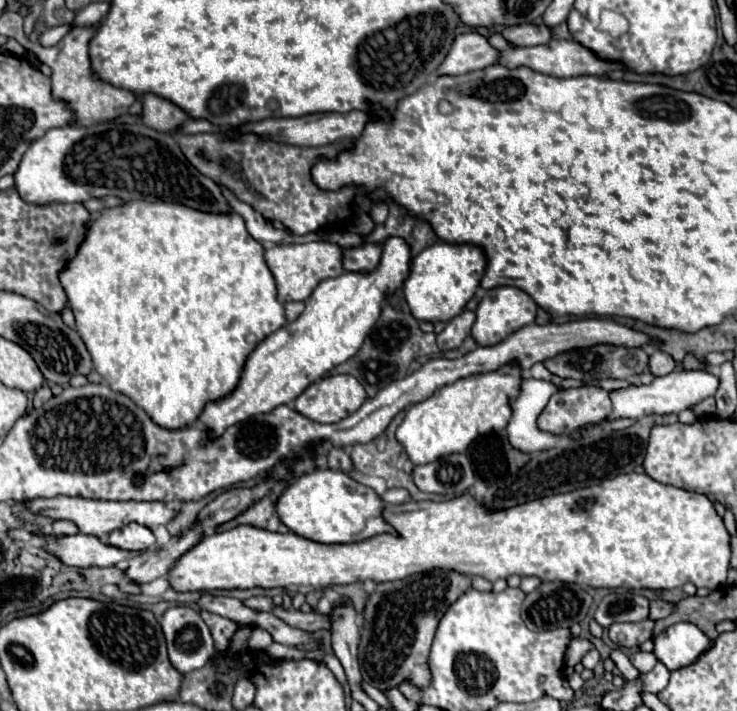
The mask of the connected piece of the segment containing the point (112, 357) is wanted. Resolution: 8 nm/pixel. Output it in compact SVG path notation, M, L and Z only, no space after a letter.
M130 201L124 207L106 209L104 213L92 219L92 225L88 225L88 237L84 239L84 245L78 249L78 255L66 265L64 273L60 275L60 281L68 295L70 309L76 317L78 333L92 357L94 369L106 379L112 391L128 395L138 407L142 407L148 413L148 417L156 425L164 429L180 429L194 423L210 401L220 401L226 395L230 395L240 383L240 375L248 355L270 333L286 325L284 307L276 299L274 277L264 261L264 247L248 235L244 219L238 213L232 213L232 217L220 217L220 215L196 213L194 209L176 203L146 203L146 201Z

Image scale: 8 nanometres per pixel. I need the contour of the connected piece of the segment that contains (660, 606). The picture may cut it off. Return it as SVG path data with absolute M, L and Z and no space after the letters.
M660 599L650 601L650 615L648 615L648 617L650 617L652 621L662 619L662 617L668 617L668 613L672 613L672 603L660 601Z

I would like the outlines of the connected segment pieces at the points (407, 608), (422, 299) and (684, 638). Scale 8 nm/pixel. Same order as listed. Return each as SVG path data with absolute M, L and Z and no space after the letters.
M430 569L400 581L380 583L370 595L364 627L358 645L358 663L362 679L378 691L390 691L400 683L410 683L418 689L432 681L428 655L436 627L448 607L466 591L472 589L472 577L452 569Z
M438 241L426 247L412 259L410 277L404 281L404 295L416 319L422 321L450 321L474 297L480 279L486 271L486 255L478 245L444 243Z
M676 623L654 639L654 655L672 671L692 665L712 645L712 639L696 625Z

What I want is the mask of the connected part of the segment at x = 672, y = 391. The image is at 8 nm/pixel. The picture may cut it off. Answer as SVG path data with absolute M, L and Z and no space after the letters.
M676 369L670 375L656 377L650 385L626 385L620 389L610 391L612 411L606 417L606 423L622 417L640 419L644 415L666 415L666 413L680 413L684 409L690 409L692 405L700 403L704 397L714 395L718 389L718 377L708 371L684 371Z

